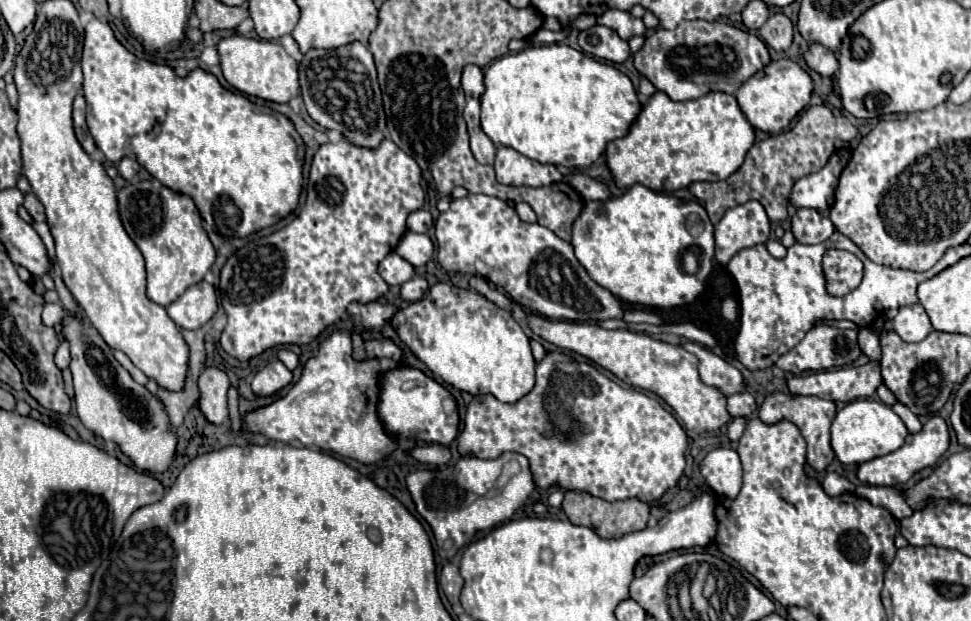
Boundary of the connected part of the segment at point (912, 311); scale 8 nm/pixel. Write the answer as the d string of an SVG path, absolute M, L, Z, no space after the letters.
M913 304L899 308L899 314L893 318L893 330L905 342L921 342L933 330L933 326L923 306Z

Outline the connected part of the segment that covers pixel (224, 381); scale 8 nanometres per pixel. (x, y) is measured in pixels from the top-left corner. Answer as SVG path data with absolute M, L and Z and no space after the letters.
M205 368L205 372L199 378L199 408L205 414L205 418L221 426L229 418L229 404L227 404L227 392L229 392L229 378L225 372L217 368Z

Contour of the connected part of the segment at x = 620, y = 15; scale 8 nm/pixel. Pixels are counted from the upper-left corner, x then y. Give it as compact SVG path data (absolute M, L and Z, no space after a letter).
M609 10L603 16L597 18L599 24L615 30L623 40L629 40L633 36L645 36L647 28L643 24L643 20L633 18L629 12L621 12L621 10Z

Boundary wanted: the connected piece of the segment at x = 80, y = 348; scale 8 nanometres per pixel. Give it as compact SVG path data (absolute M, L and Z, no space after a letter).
M67 312L61 324L61 334L71 348L69 368L73 372L75 406L85 428L103 440L117 442L139 470L167 470L175 456L177 436L171 430L163 404L155 400L145 386L133 382L129 372L125 372L125 368L113 358L113 350L81 312Z

